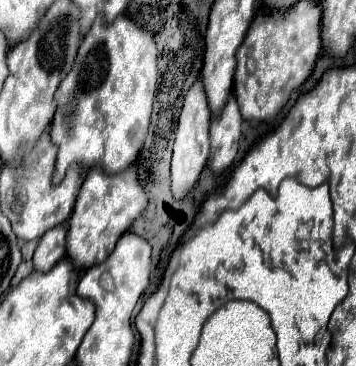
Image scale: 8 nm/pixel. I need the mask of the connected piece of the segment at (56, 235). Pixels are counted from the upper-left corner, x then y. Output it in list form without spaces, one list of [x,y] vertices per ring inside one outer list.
[[[57,226],[55,230],[43,234],[39,246],[33,254],[33,266],[39,272],[51,270],[61,258],[65,258],[65,240],[67,240],[67,226]]]

